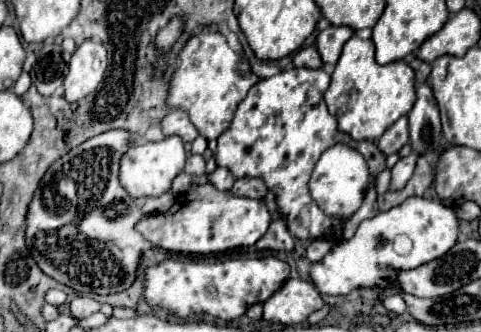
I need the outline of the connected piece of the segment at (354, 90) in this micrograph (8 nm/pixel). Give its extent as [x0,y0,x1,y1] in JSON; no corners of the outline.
[325,35,416,141]

